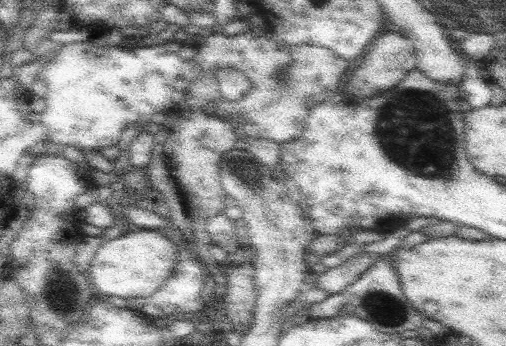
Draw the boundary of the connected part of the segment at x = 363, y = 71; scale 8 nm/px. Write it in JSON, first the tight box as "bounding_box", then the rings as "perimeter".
{"bounding_box":[343,32,418,98],"perimeter":[[[387,32],[377,37],[361,60],[357,69],[348,74],[349,80],[345,80],[347,88],[343,92],[347,94],[346,98],[368,98],[391,90],[418,67],[415,48],[410,38],[407,35],[402,36],[399,32]]]}

